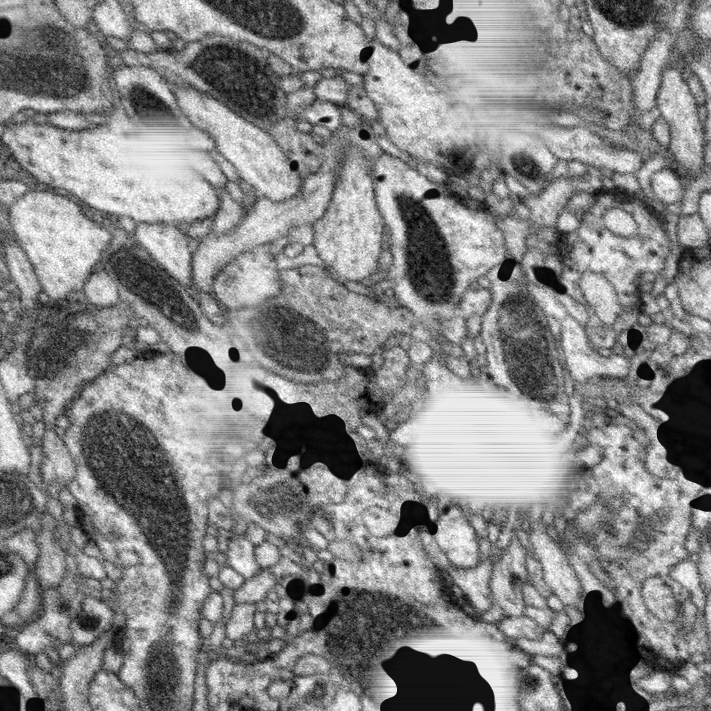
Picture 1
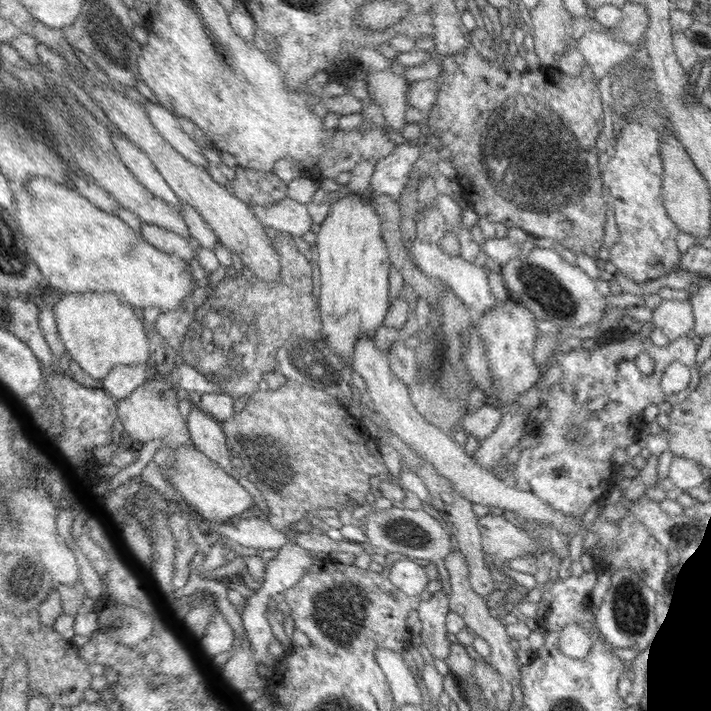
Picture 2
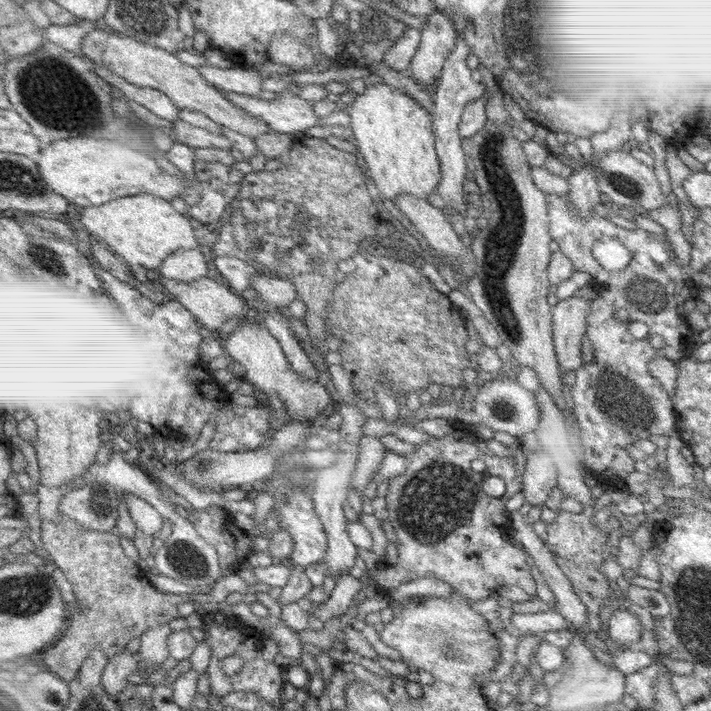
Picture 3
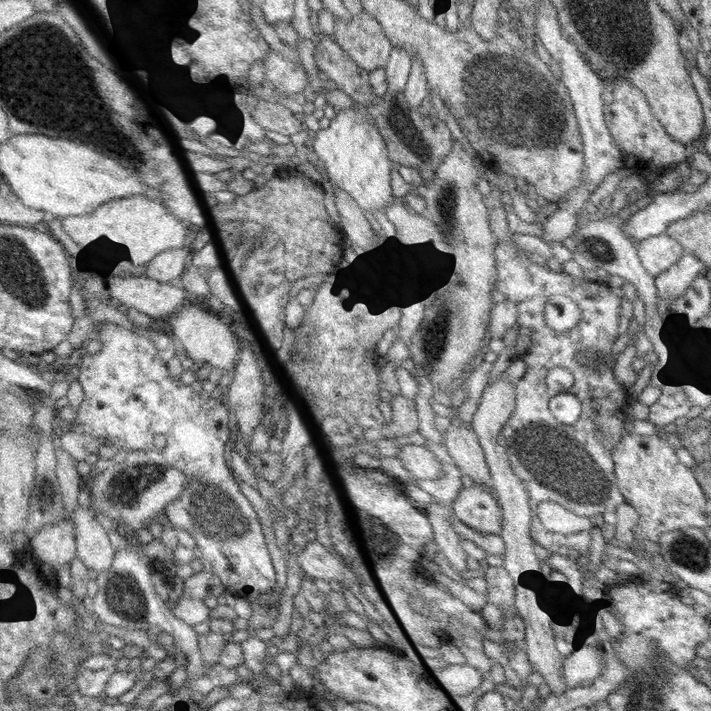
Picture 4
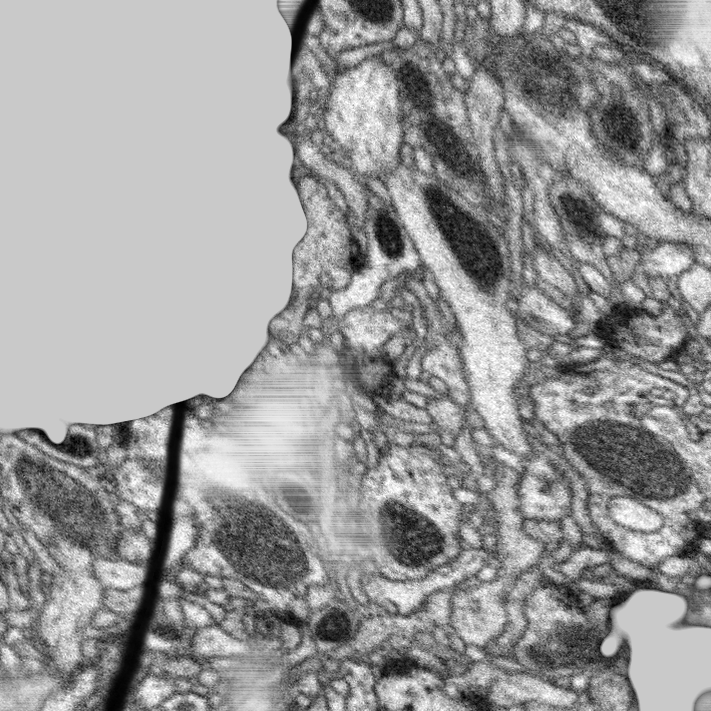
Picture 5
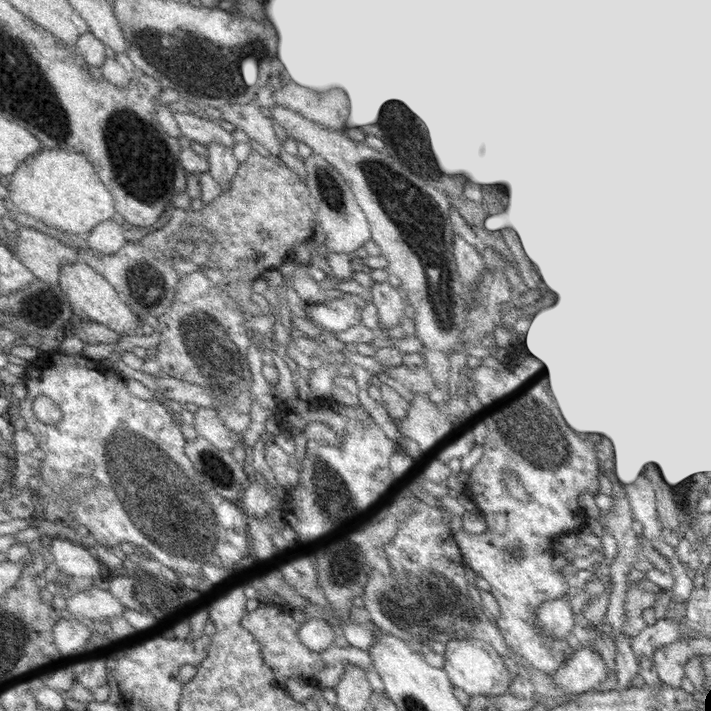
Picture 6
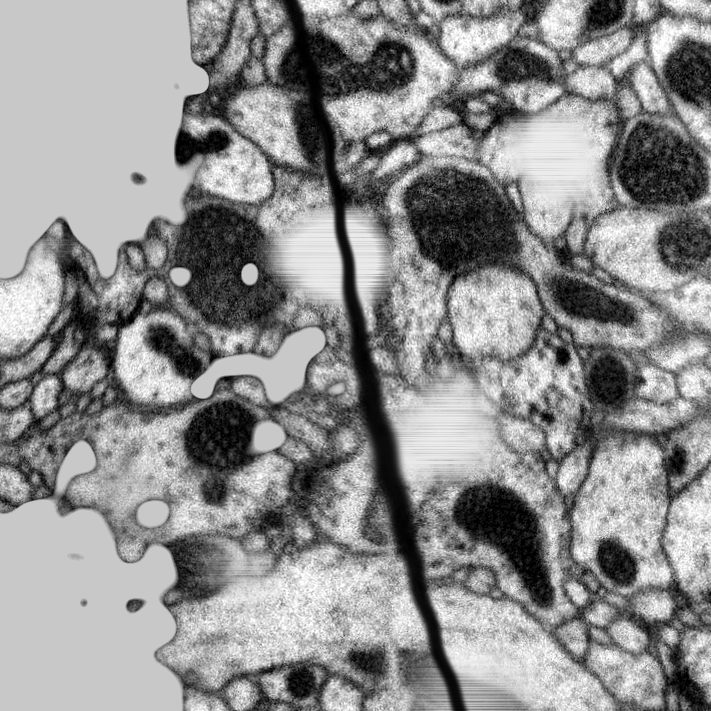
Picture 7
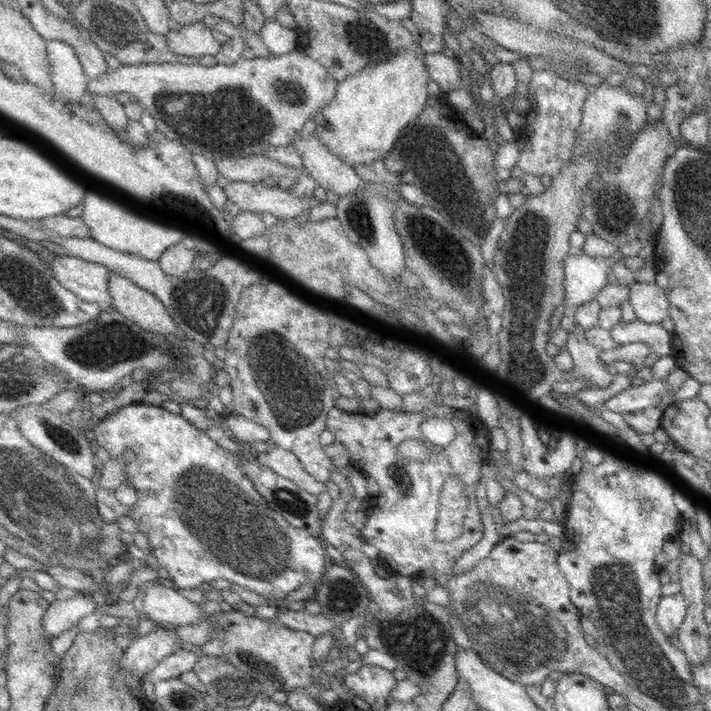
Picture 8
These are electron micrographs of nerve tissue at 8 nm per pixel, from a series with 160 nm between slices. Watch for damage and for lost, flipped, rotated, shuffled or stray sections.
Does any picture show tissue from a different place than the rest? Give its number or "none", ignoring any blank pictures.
7

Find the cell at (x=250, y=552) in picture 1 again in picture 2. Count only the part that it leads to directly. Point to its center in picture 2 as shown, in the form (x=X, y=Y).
(x=219, y=641)

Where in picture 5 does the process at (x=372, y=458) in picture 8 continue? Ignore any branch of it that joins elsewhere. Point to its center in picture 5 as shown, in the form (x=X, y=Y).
(x=407, y=520)

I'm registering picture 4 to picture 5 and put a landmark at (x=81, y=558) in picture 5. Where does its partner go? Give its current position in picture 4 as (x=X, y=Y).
(x=11, y=495)

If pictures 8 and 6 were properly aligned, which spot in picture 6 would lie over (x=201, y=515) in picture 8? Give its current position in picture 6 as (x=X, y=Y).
(x=122, y=478)

